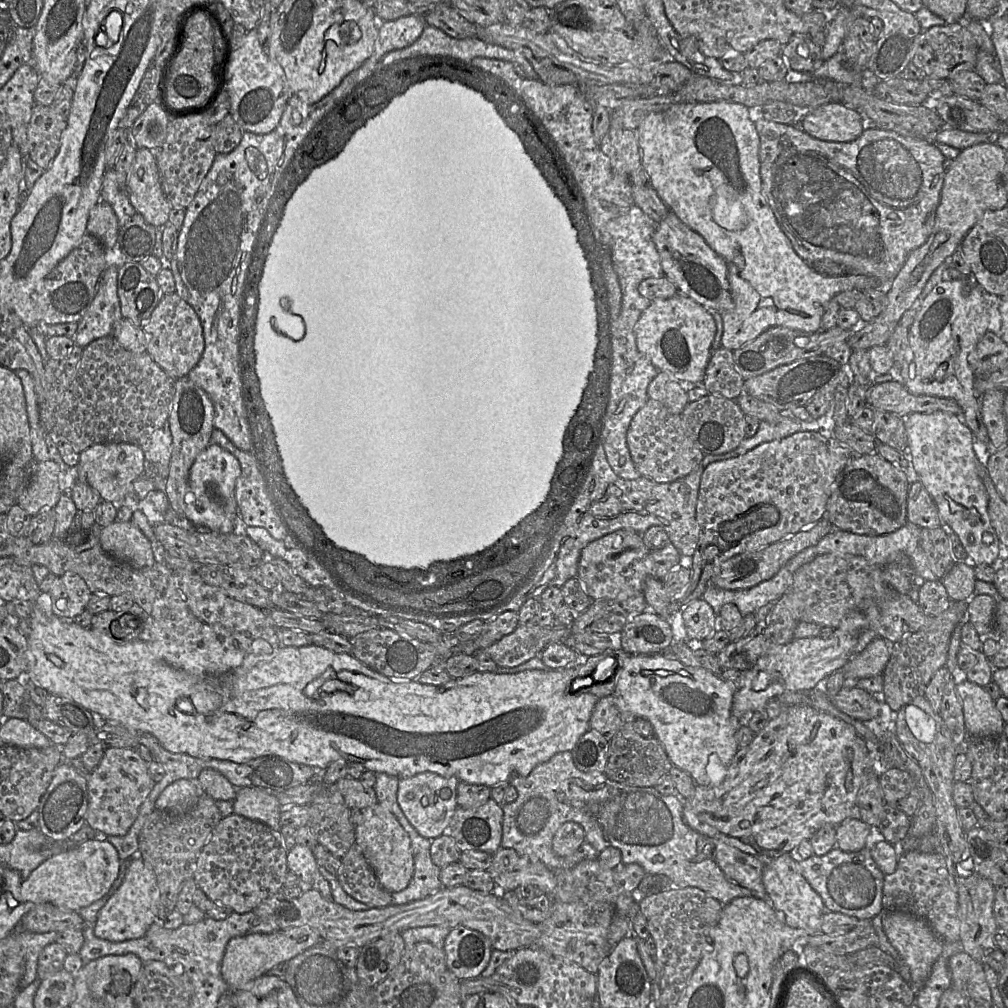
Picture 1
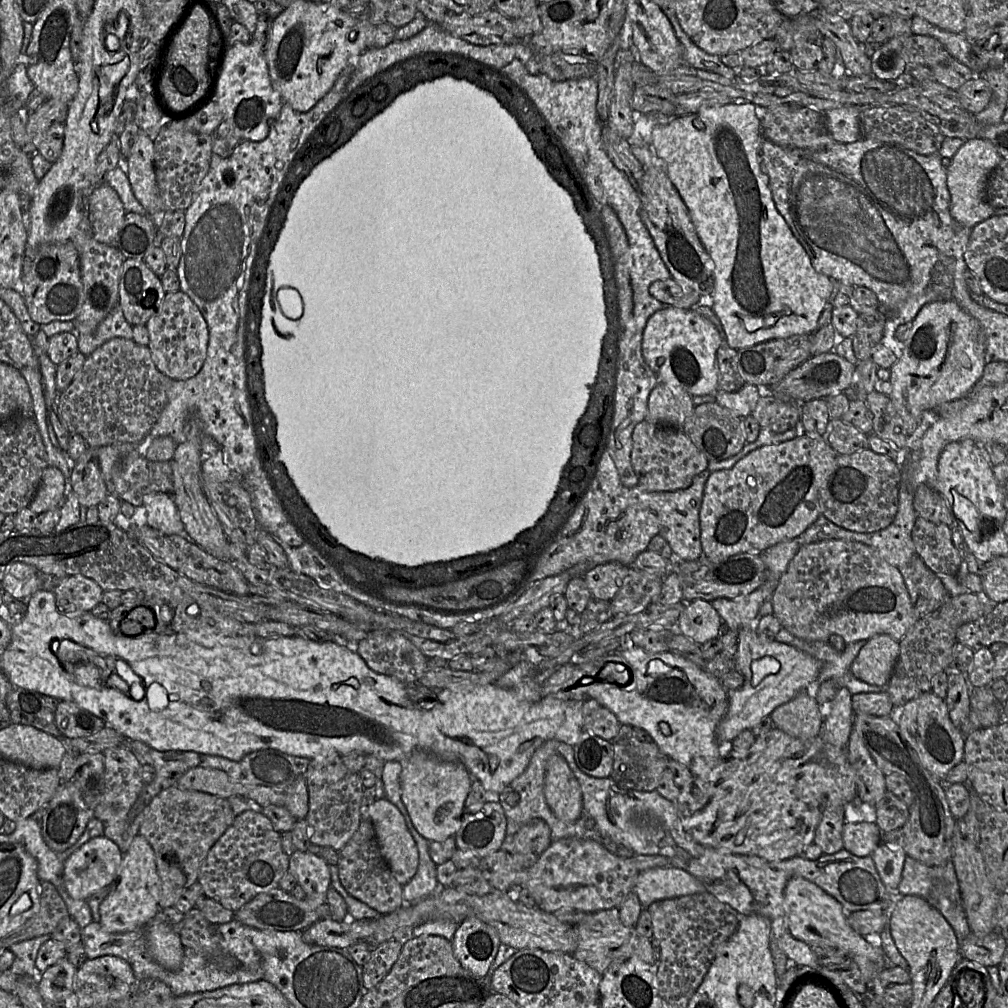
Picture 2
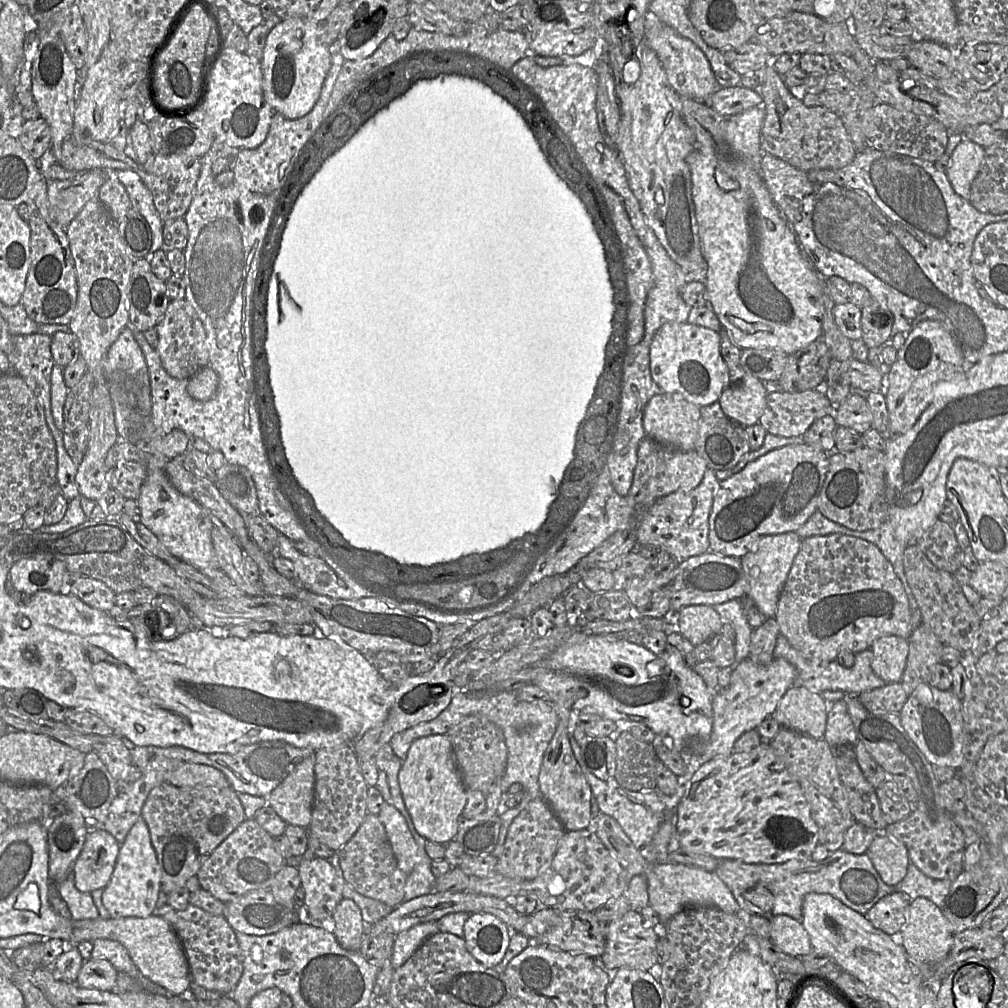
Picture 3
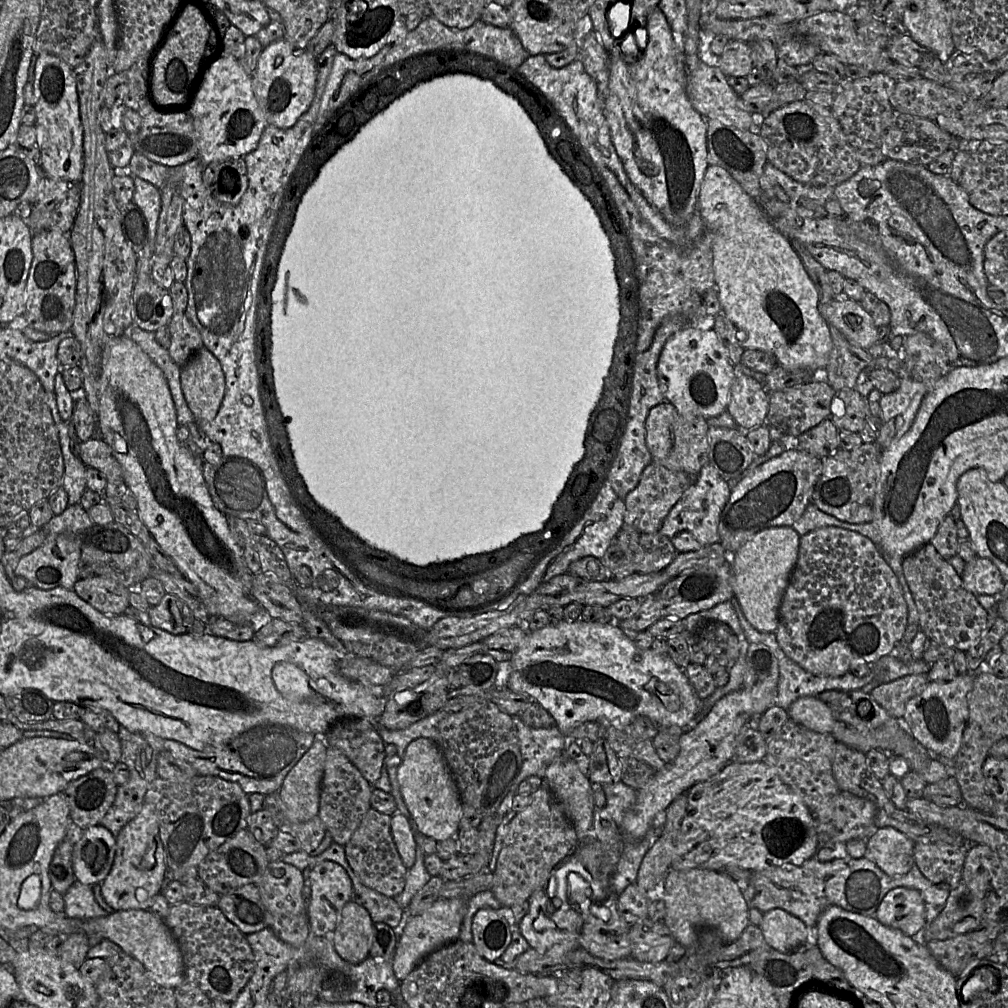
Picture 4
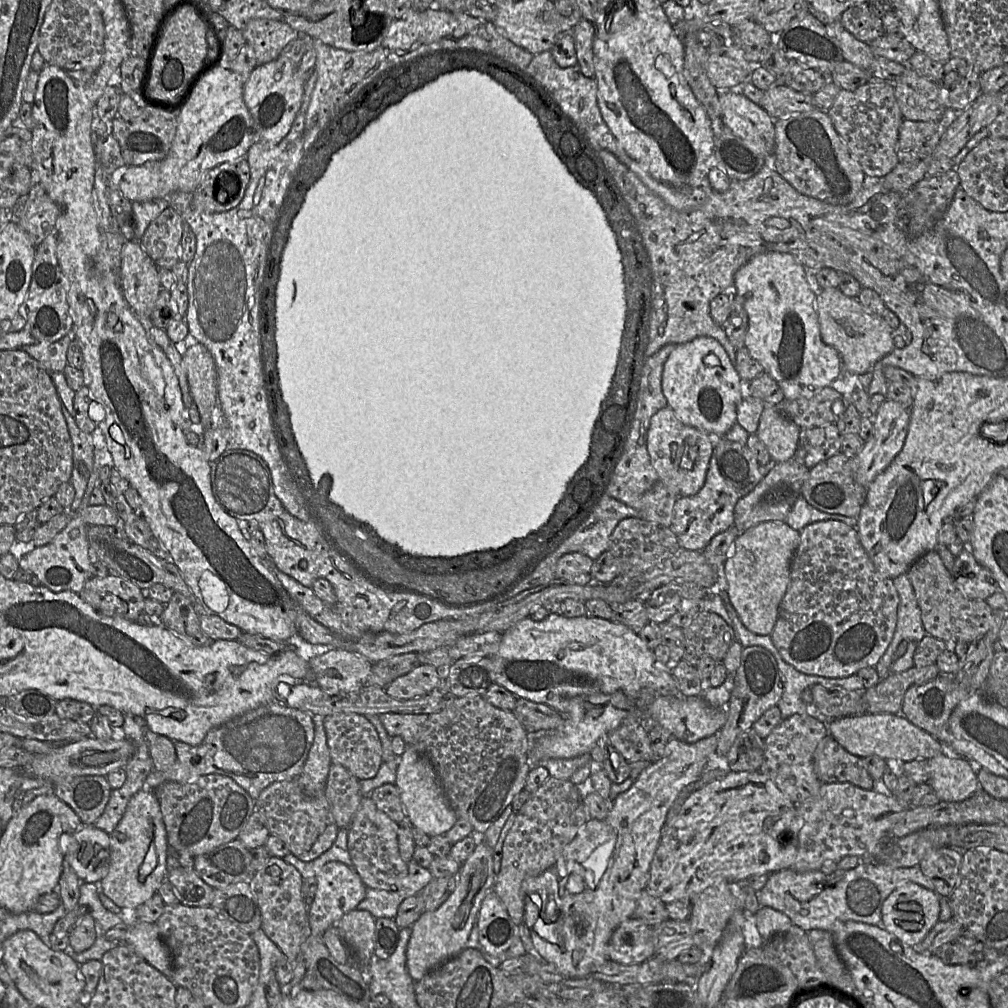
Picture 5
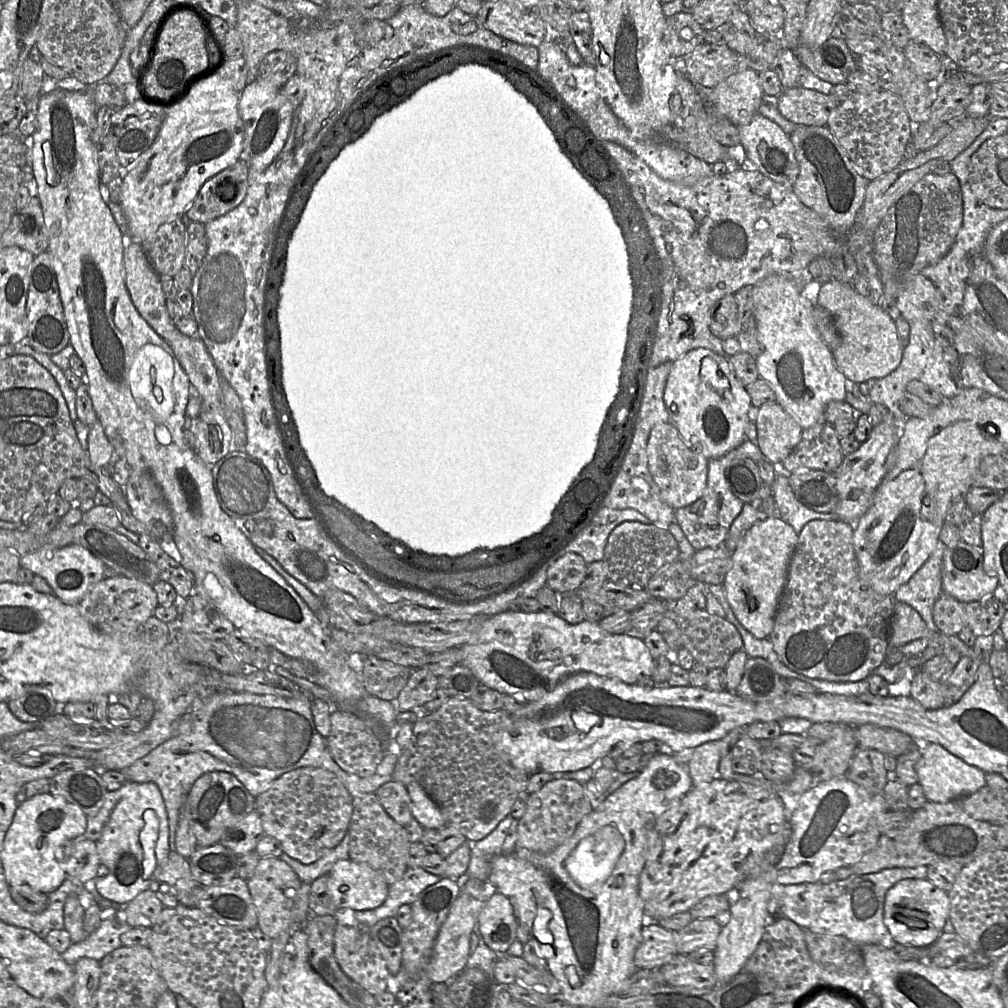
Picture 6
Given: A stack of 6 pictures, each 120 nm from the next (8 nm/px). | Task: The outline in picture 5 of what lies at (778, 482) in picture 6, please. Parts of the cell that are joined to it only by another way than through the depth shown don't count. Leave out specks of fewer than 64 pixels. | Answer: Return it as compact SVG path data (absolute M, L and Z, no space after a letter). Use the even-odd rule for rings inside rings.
M802 496L796 499L785 522L791 528L800 532L805 526L823 520L837 520L852 527L856 527L858 523L856 517L822 512L811 506Z

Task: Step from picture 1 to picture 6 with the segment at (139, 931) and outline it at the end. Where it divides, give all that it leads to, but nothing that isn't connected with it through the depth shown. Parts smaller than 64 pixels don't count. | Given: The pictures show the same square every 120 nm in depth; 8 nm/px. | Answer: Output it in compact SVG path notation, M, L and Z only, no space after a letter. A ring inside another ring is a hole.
M127 781L123 786L124 795L113 809L101 837L96 841L100 867L99 874L91 885L94 894L98 898L116 902L121 907L124 907L135 899L138 894L151 887L157 892L155 881L170 852L168 818L158 786L153 782L137 783Z

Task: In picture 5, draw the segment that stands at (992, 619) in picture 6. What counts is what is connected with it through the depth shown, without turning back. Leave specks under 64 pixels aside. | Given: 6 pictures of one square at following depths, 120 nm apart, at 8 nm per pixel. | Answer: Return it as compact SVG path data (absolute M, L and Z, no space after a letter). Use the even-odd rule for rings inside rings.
M936 549L920 556L909 567L906 574L913 586L927 635L946 643L966 642L968 644L984 637L992 624L993 609L985 600L963 596Z

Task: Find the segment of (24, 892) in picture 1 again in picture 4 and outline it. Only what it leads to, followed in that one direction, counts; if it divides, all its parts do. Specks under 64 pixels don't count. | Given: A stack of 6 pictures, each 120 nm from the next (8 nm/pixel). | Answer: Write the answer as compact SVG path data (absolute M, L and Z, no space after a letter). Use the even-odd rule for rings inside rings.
M101 825L89 827L73 844L72 863L77 880L86 885L102 883L116 853L116 838Z

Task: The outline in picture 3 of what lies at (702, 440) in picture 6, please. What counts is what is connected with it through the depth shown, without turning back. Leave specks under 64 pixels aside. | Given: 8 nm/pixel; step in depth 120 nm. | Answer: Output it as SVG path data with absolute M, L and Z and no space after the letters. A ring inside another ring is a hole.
M668 322L657 330L650 345L650 371L664 393L680 394L698 407L718 402L723 390L730 386L728 367L720 353L719 333L689 322Z

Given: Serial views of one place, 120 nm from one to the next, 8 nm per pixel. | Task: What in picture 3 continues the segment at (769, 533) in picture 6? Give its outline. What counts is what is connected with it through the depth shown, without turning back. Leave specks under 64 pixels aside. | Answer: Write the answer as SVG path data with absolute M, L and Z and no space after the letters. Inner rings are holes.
M797 532L763 536L756 545L740 558L747 579L747 595L767 618L775 618L780 593L793 562L800 550L802 539Z

